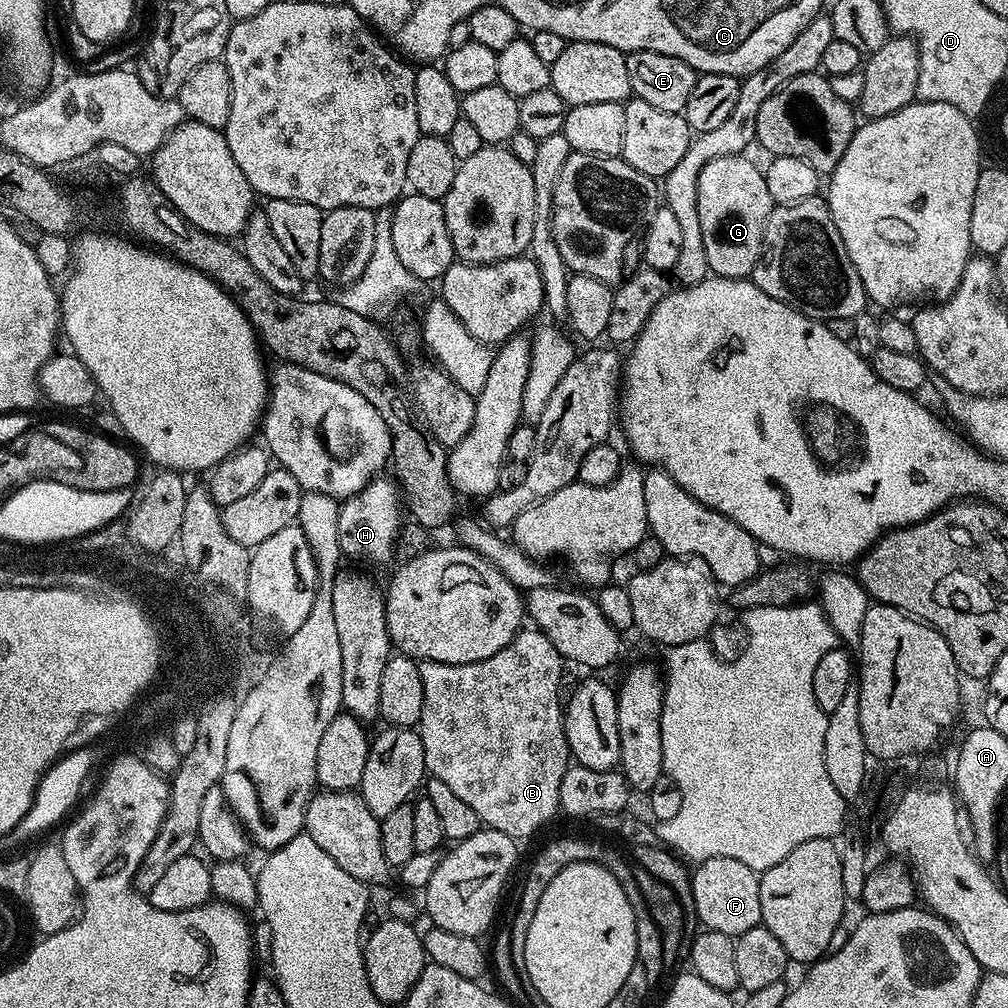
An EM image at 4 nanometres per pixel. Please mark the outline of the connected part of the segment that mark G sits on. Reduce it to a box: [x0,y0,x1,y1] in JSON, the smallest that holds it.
[698,154,774,280]

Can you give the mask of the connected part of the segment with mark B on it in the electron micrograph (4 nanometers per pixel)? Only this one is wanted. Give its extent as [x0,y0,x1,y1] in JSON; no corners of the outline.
[418,627,570,838]

